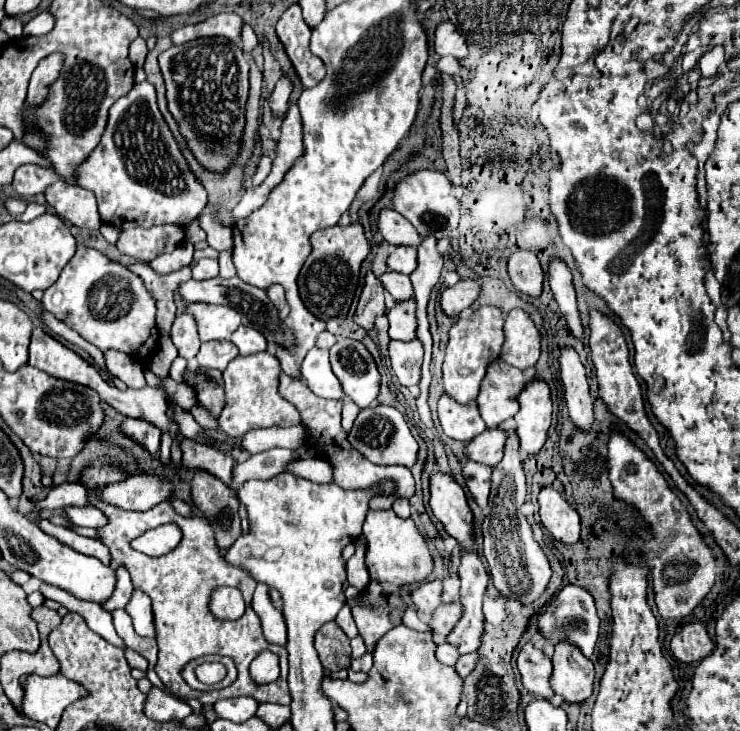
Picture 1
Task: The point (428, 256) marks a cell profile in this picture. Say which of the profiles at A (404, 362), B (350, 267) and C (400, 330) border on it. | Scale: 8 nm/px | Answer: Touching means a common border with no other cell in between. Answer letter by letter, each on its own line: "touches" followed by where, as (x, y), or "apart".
A: touches (419, 341)
B: apart
C: touches (415, 317)

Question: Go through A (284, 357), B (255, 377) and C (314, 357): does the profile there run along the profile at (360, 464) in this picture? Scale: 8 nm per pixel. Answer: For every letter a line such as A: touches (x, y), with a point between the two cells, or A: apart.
A: touches (290, 374)
B: touches (286, 399)
C: touches (316, 394)

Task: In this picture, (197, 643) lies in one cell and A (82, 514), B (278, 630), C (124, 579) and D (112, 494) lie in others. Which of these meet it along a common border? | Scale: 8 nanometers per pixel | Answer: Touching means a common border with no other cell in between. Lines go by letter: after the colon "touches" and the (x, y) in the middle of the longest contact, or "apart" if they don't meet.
A: touches (103, 513)
B: touches (260, 623)
C: touches (128, 574)
D: touches (123, 508)

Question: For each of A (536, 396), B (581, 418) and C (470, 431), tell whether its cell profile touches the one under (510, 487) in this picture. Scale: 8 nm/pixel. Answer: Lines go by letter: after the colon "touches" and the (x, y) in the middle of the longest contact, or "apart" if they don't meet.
A: touches (519, 442)
B: apart
C: apart

